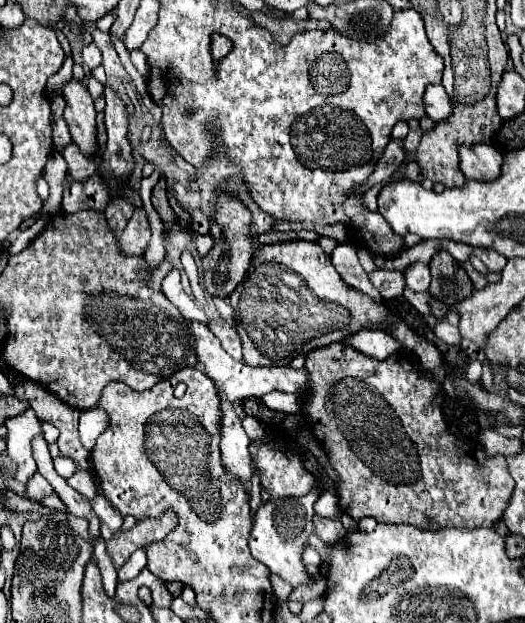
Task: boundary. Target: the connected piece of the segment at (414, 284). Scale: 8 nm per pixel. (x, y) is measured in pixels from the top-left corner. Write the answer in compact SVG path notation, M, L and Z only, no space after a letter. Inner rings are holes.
M412 262L406 268L404 278L406 278L406 286L410 290L414 290L414 292L428 290L430 285L430 270L428 264L424 264L424 262Z

